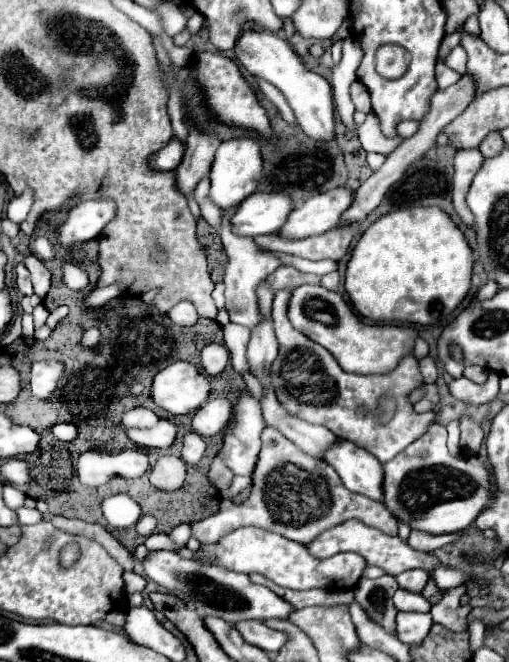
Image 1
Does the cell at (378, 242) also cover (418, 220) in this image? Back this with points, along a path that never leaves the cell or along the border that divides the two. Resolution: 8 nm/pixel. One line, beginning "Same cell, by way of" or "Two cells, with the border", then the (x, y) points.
Same cell, by way of (400, 228)

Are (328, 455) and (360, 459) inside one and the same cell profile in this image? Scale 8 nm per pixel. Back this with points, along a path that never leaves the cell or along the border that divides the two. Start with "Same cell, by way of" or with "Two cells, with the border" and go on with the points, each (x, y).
Same cell, by way of (344, 456)

